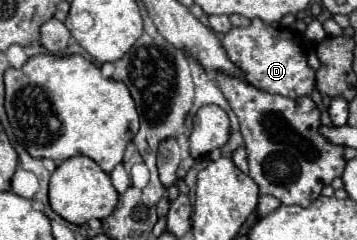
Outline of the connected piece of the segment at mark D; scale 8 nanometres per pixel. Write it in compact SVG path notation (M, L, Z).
M254 18L250 26L232 28L228 34L224 34L222 46L226 48L228 58L238 68L242 68L248 84L264 92L298 98L298 96L308 96L314 90L316 72L306 62L306 52L301 40L288 28L287 30L274 28Z

